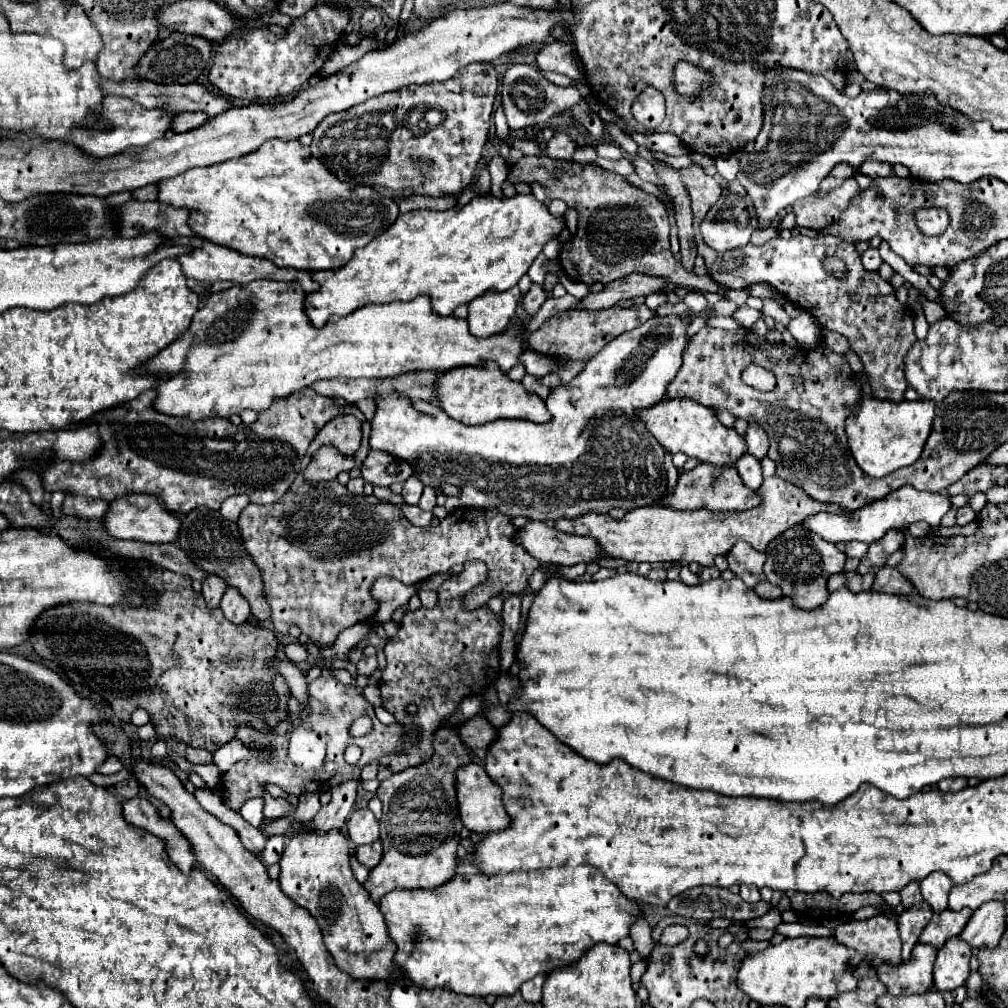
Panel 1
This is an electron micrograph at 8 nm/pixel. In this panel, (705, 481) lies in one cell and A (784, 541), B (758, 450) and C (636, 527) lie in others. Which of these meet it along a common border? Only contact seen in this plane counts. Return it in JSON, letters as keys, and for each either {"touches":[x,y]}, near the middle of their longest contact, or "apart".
{"A":"apart","B":"apart","C":{"touches":[713,511]}}

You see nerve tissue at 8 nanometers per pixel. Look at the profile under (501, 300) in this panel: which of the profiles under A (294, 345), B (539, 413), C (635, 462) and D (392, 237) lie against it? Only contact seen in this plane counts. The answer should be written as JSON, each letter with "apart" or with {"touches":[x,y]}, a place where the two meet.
{"A":{"touches":[488,336]},"B":"apart","C":"apart","D":{"touches":[491,291]}}

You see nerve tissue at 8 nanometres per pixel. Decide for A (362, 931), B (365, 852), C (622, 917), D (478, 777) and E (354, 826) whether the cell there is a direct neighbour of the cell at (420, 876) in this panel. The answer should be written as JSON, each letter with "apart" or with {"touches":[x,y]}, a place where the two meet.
{"A":{"touches":[369,894]},"B":{"touches":[381,855]},"C":{"touches":[419,889]},"D":{"touches":[455,793]},"E":{"touches":[379,830]}}

